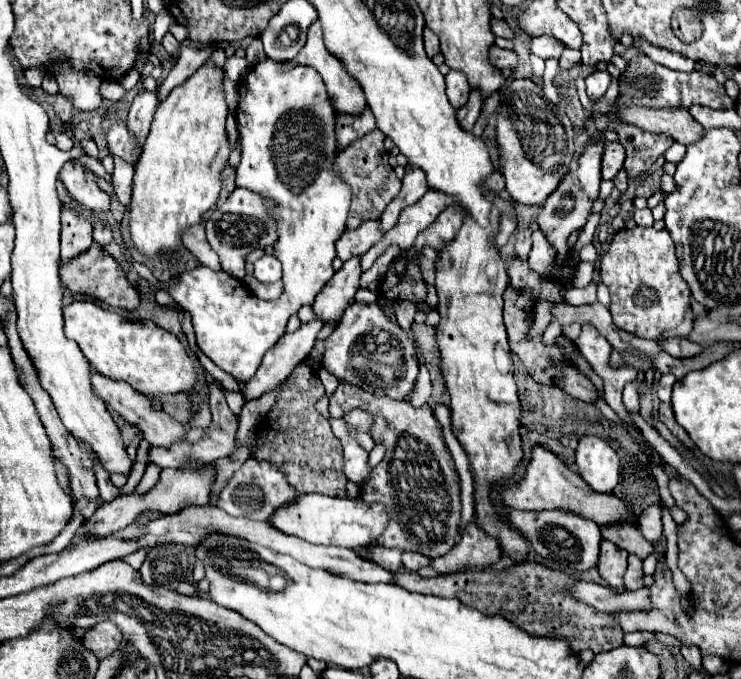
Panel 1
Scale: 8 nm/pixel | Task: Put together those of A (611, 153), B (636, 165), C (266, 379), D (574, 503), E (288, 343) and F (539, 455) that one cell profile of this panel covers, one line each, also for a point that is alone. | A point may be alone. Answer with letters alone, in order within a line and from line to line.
A
B
C E
D F

